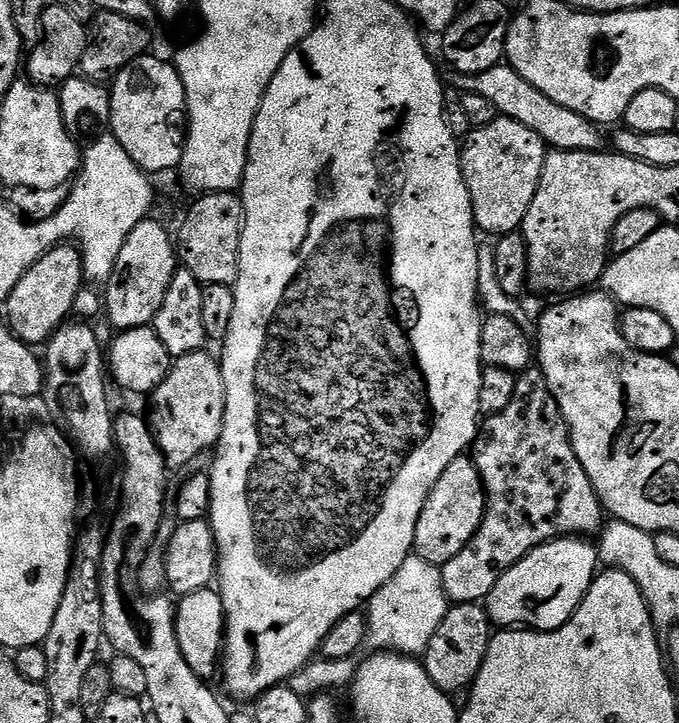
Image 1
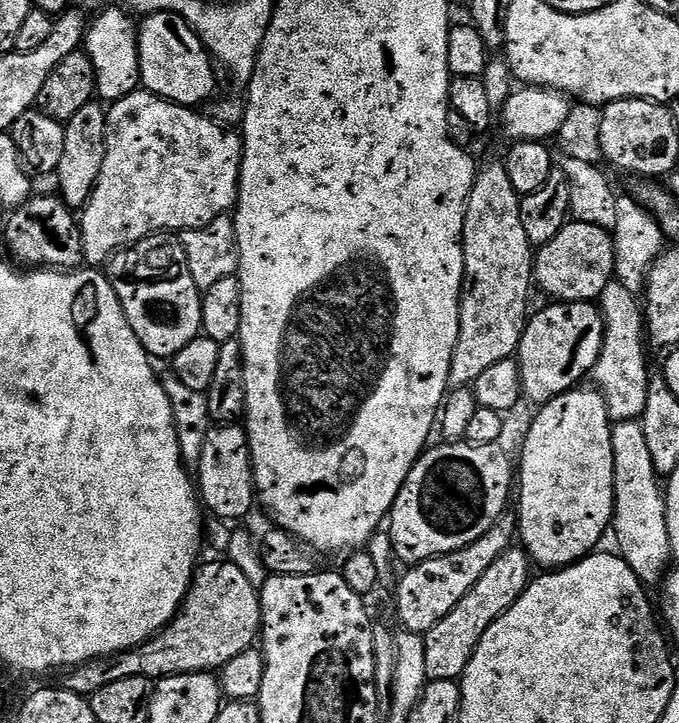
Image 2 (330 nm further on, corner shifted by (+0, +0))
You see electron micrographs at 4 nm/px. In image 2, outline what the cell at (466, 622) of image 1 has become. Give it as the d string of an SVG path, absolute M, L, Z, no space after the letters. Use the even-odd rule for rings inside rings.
M523 547L506 549L494 562L494 566L490 566L490 570L486 570L486 574L474 582L474 590L470 590L470 594L466 594L466 598L462 598L462 602L458 602L458 606L454 606L454 610L450 610L450 614L446 614L446 618L434 626L434 630L423 633L429 681L459 681L470 658L474 658L474 650L478 650L478 642L482 642L482 634L486 634L493 622L502 618L510 606L514 606L516 599L528 587L528 568L530 569L530 561Z

